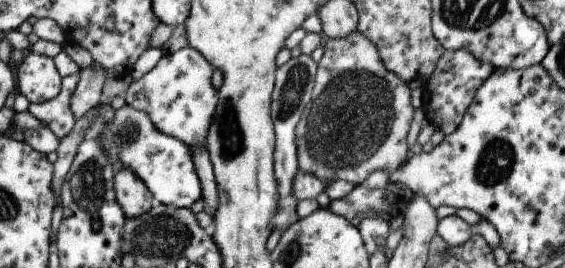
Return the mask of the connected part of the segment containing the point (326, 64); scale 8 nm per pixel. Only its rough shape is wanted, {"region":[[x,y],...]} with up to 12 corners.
{"region":[[324,38],[299,170],[362,184],[411,155],[408,83]]}

